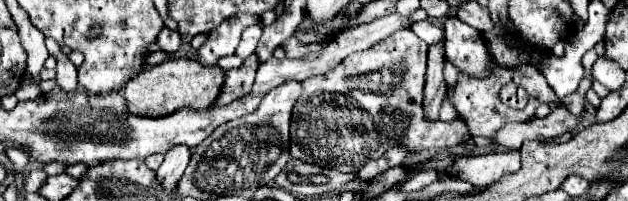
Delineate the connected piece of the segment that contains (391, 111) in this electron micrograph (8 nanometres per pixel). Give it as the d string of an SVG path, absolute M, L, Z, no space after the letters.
M401 29L391 37L379 41L371 49L351 53L331 73L315 75L303 81L303 93L293 109L291 119L291 157L305 163L315 163L325 169L341 173L357 173L371 159L383 157L393 145L403 145L407 153L439 151L459 145L471 135L461 119L431 121L423 113L423 87L427 71L427 43L419 39L411 29Z

